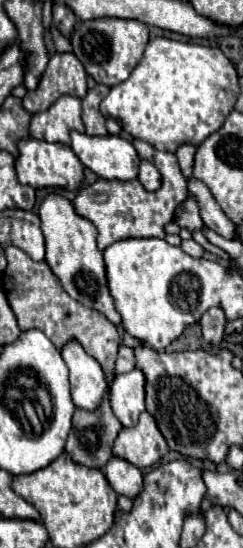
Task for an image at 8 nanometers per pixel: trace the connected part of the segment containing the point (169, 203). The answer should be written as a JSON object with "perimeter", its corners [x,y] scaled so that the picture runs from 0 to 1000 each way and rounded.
{"perimeter":[[[642,277],[617,296],[634,296],[667,318],[667,339],[642,350],[593,347],[568,328],[403,328],[313,358],[305,383],[403,416],[412,456],[510,434],[675,434],[675,412],[716,401],[716,383],[765,365],[774,332],[733,307],[724,285],[708,277]]]}

